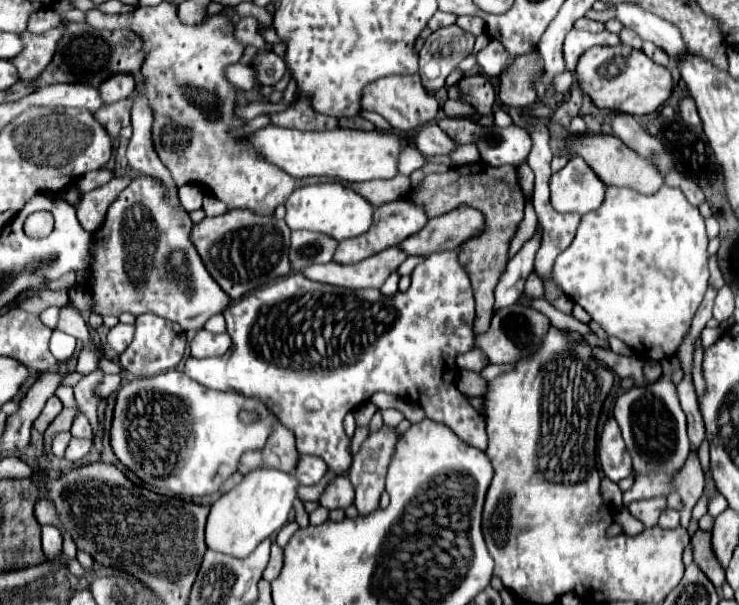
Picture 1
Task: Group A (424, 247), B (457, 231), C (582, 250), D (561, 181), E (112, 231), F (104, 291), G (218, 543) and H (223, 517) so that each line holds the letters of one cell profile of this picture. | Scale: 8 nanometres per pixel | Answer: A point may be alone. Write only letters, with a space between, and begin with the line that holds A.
A B
C
D
E F
G H

